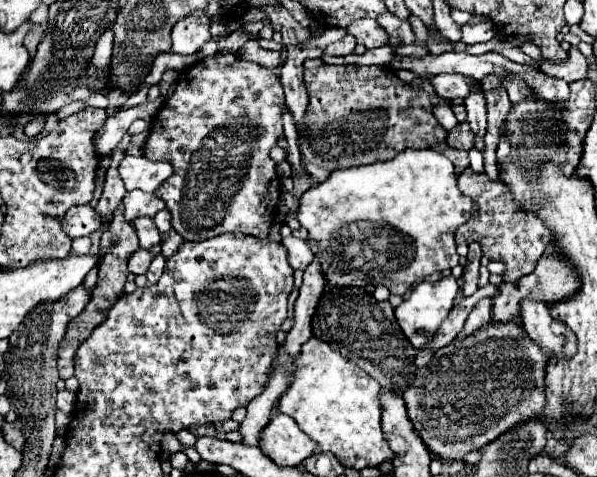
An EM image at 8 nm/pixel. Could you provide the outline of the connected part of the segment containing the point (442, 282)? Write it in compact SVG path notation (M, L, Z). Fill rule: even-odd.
M451 275L445 279L439 279L435 283L423 281L417 287L413 287L407 301L403 301L399 307L395 307L395 319L415 349L421 349L429 339L433 339L435 331L439 329L439 323L443 323L443 319L451 311L457 291L459 291L457 281Z

